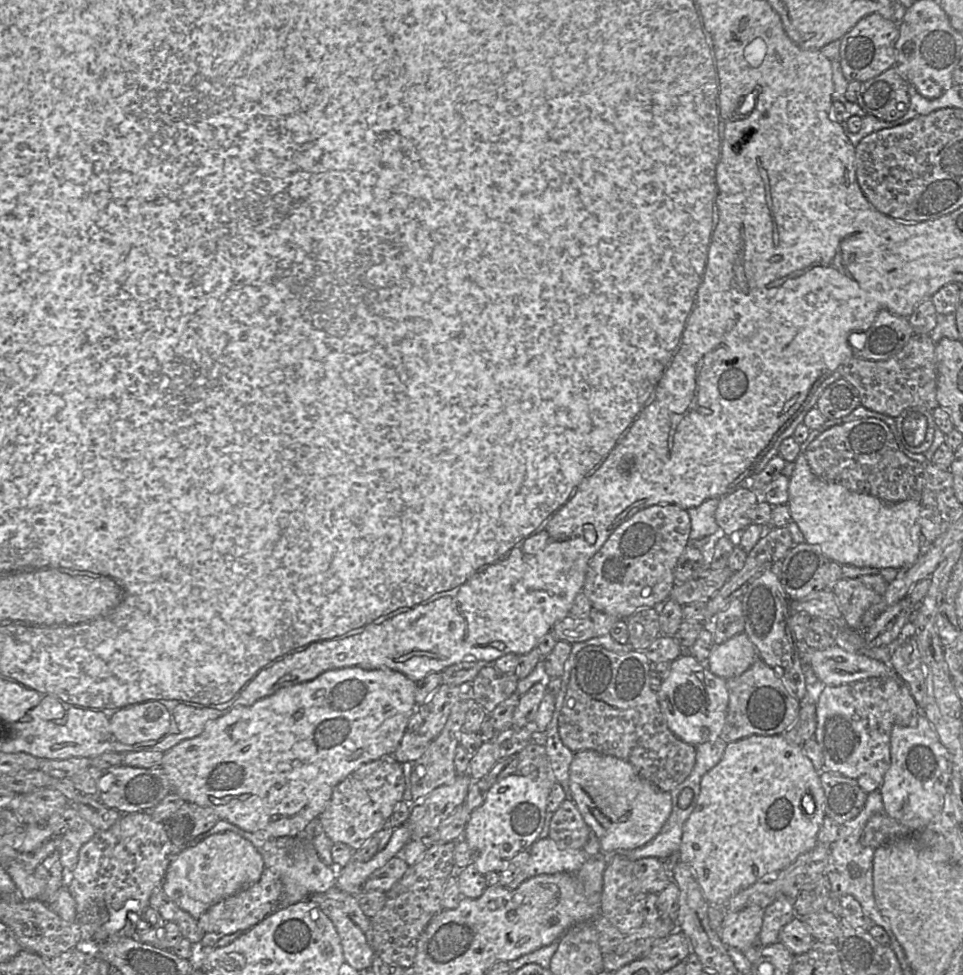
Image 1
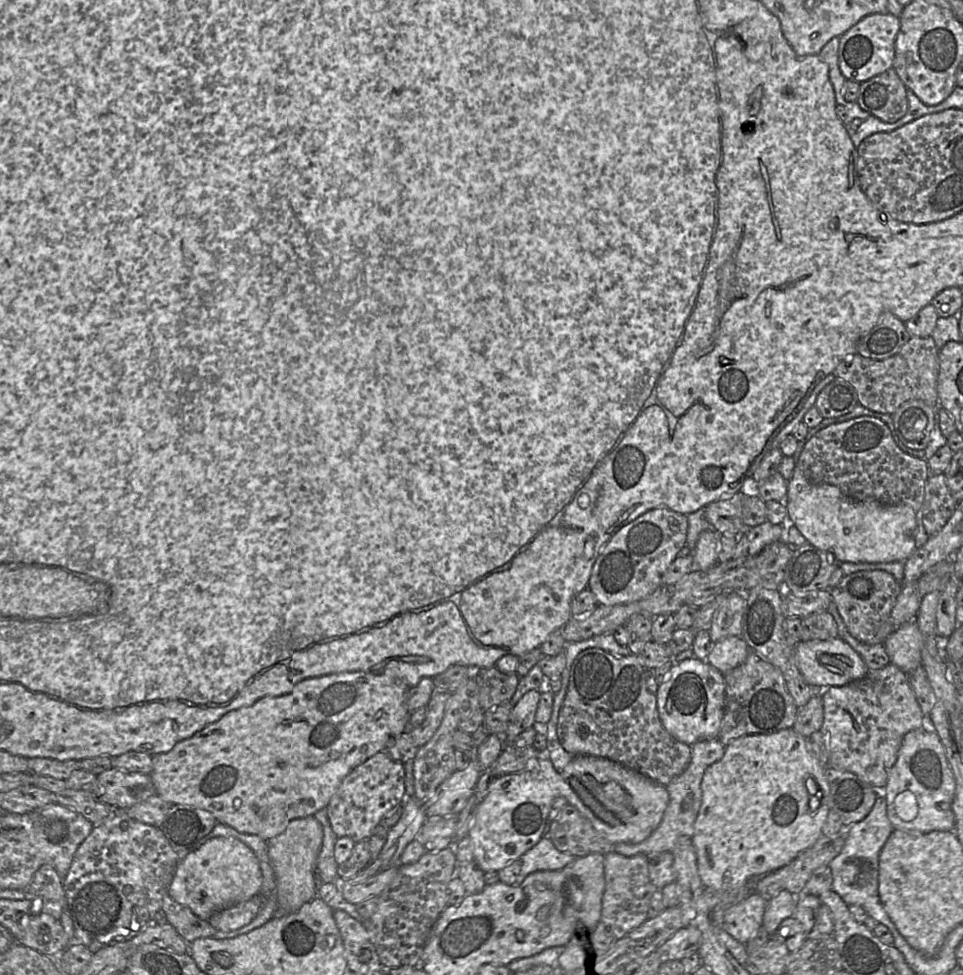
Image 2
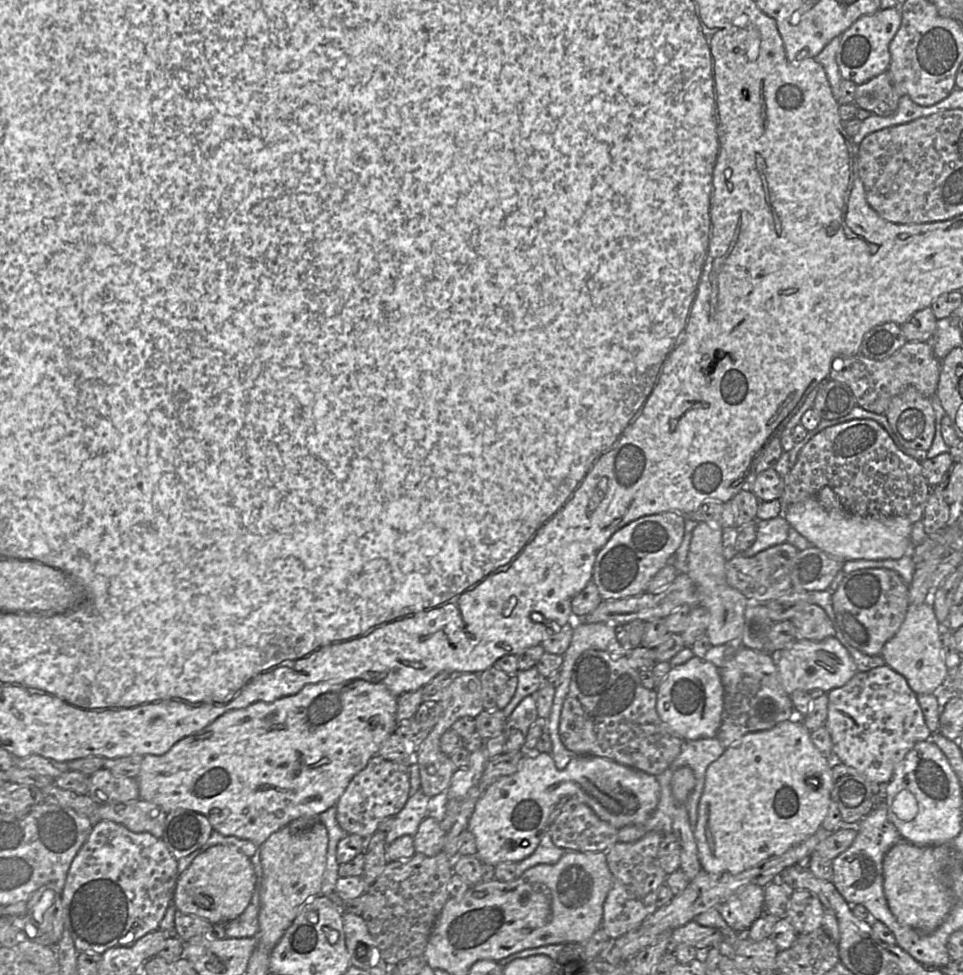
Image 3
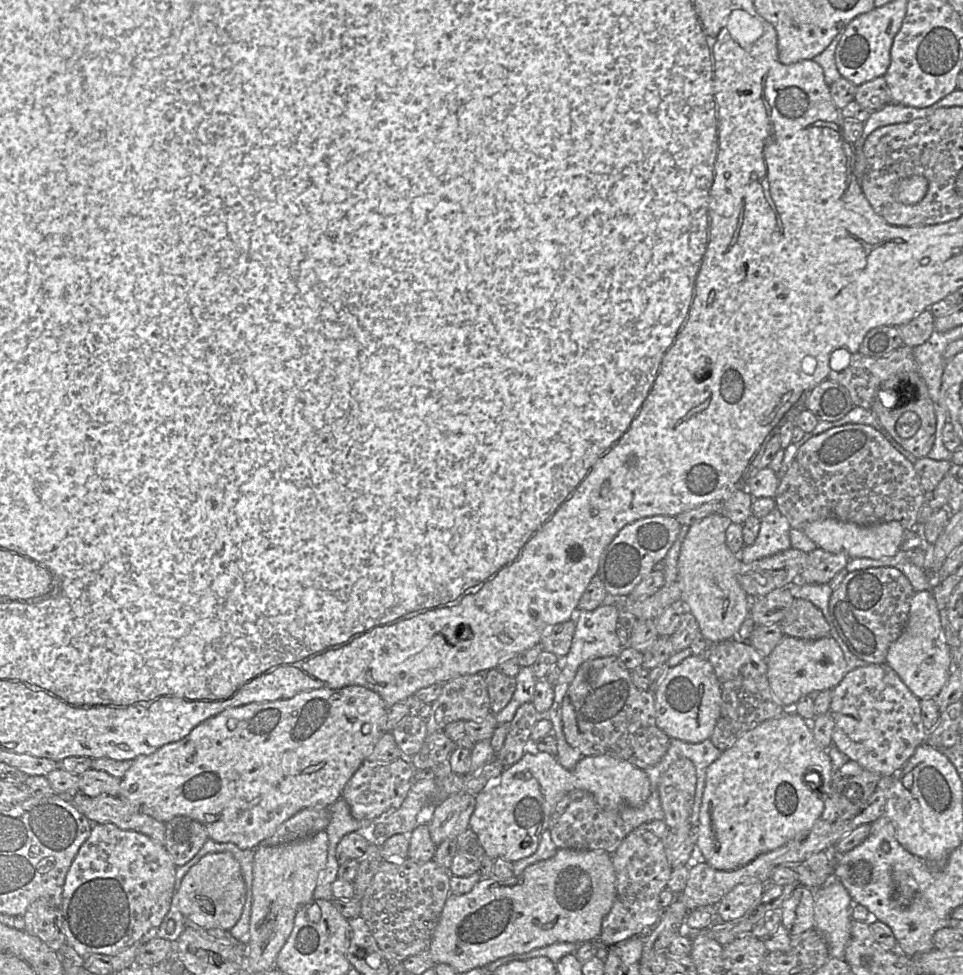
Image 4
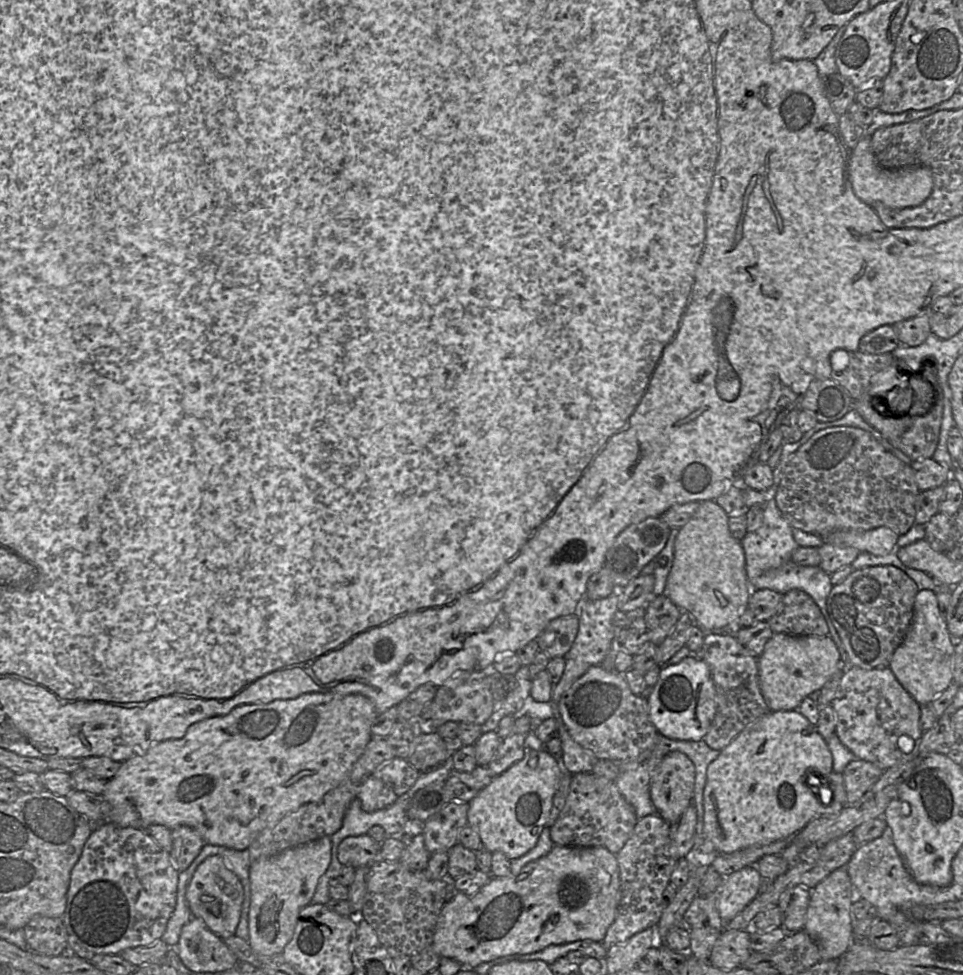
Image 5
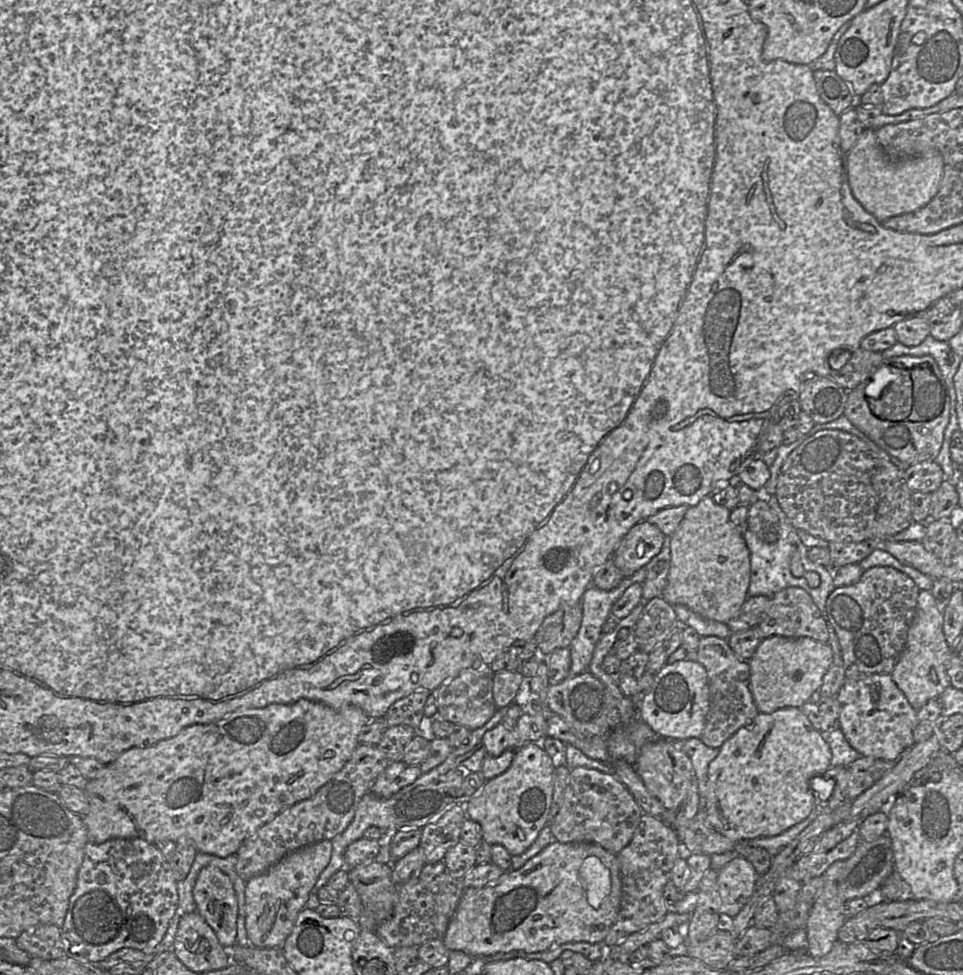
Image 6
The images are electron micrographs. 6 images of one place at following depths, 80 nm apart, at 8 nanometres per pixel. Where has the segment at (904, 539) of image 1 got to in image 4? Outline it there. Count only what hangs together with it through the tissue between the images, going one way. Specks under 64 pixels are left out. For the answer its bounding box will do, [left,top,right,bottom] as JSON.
[802,519,906,559]

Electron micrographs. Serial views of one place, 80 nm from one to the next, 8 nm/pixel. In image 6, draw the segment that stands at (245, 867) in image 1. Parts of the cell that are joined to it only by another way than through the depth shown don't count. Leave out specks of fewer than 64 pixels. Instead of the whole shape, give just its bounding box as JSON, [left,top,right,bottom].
[193,866,238,948]

